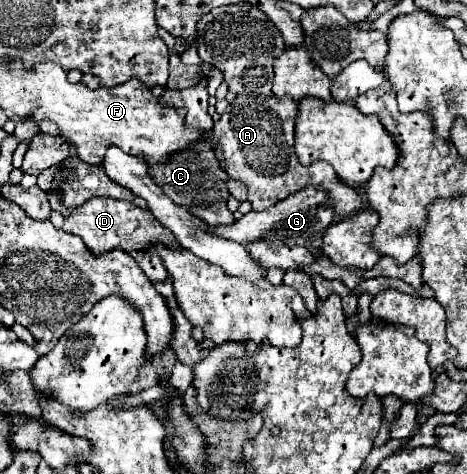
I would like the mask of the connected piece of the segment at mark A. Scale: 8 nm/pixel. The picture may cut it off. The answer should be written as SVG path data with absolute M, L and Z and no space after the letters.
M238 96L214 124L214 138L222 148L224 170L234 180L240 180L248 188L248 202L252 210L270 208L286 196L306 188L320 186L334 204L336 216L350 216L364 206L358 190L340 184L334 168L324 162L316 162L304 168L294 152L294 126L296 126L298 102L276 100L276 96L262 96L254 102Z

